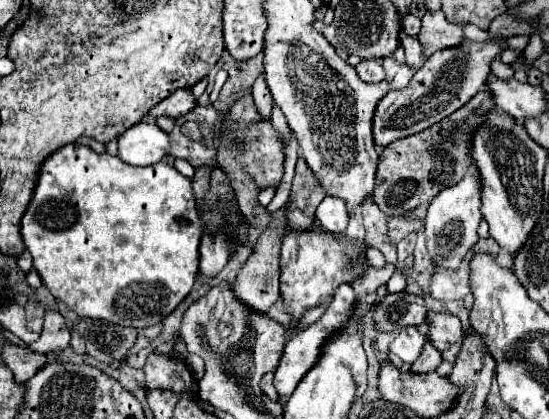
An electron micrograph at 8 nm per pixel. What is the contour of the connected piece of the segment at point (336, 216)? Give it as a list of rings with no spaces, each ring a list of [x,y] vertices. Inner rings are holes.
[[[325,197],[317,207],[317,221],[331,233],[343,233],[349,223],[349,213],[339,197]]]

